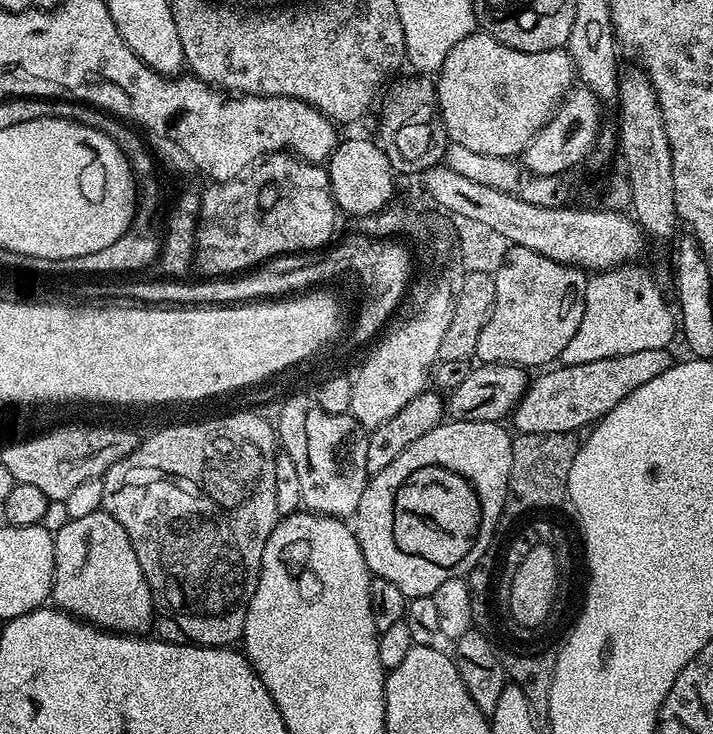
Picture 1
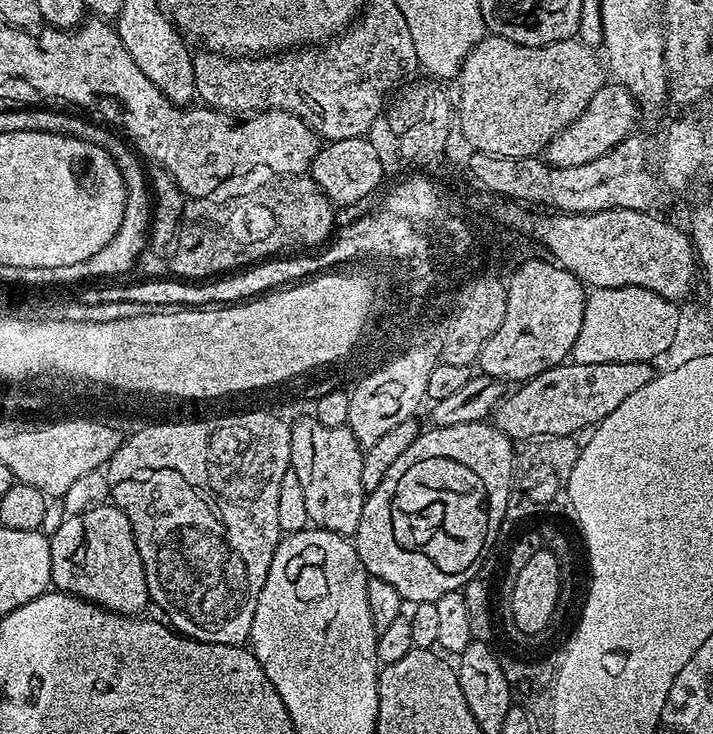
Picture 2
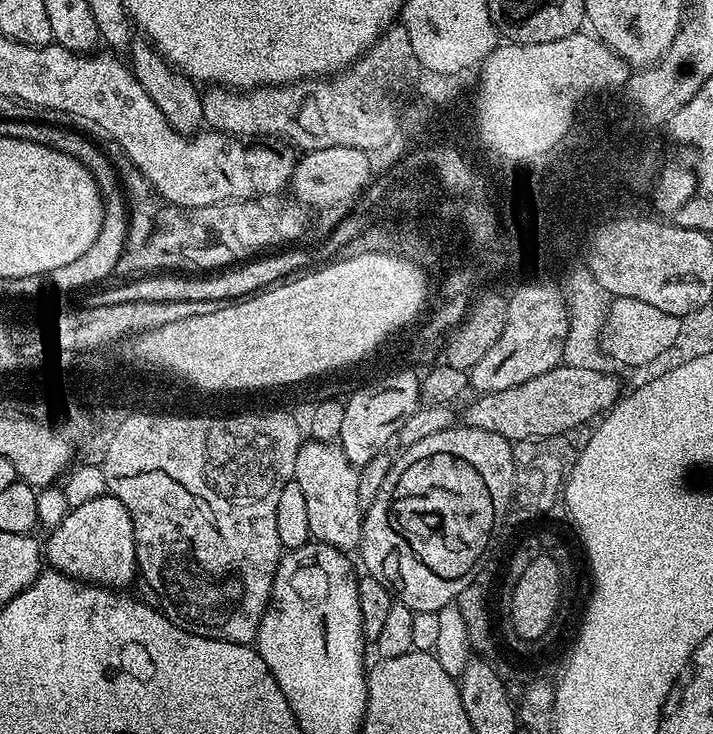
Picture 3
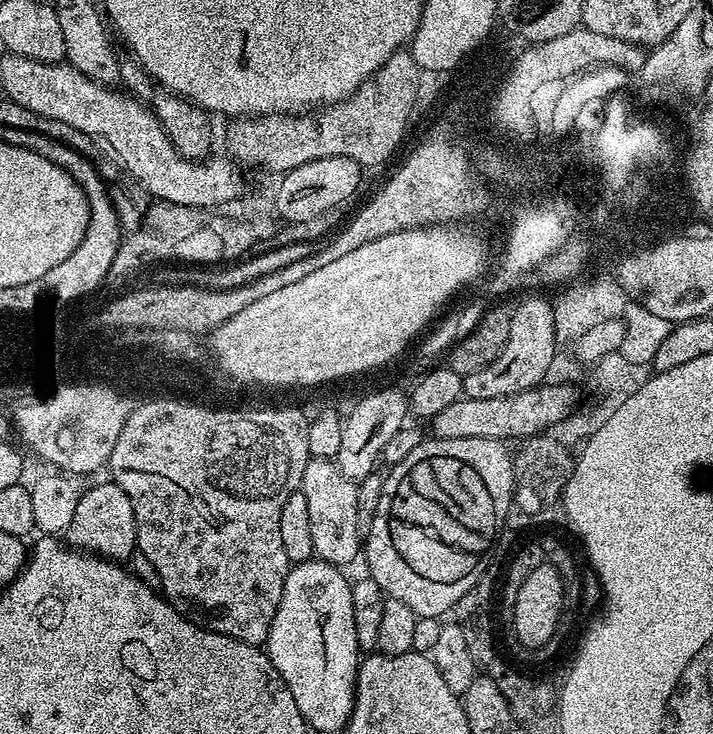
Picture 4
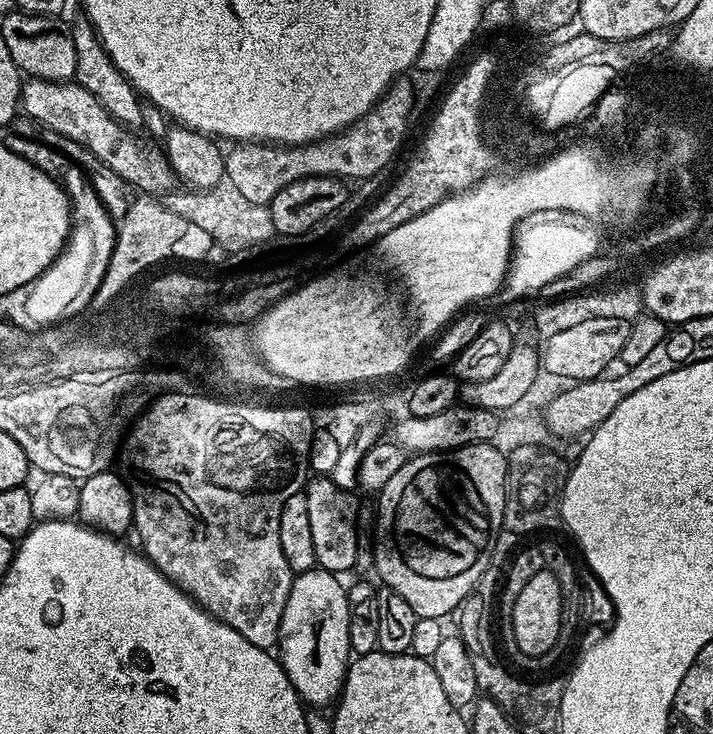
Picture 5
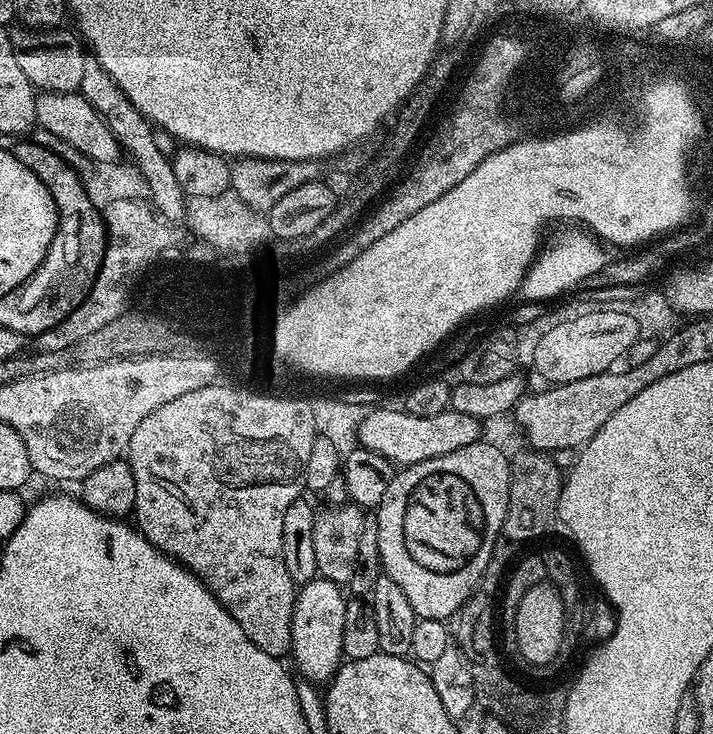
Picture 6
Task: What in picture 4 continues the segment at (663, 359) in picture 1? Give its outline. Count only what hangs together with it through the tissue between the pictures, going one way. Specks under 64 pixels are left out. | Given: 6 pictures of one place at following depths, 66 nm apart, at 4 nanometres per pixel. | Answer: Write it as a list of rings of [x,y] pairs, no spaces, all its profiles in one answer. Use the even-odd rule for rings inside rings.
[[[538,384],[518,394],[502,398],[470,398],[464,396],[451,406],[446,406],[442,414],[430,421],[431,435],[438,440],[450,438],[490,438],[501,442],[519,441],[529,436],[539,436],[551,430],[577,411],[576,384]]]

